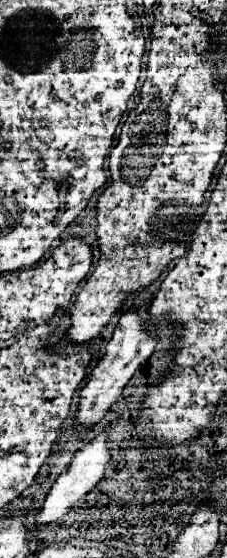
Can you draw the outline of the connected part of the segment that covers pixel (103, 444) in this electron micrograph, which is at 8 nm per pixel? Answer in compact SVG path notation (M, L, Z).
M101 431L91 443L87 443L83 449L75 451L71 463L69 463L69 465L65 467L65 471L57 477L57 481L55 481L55 485L51 487L51 491L49 491L49 495L47 495L47 499L45 499L45 503L43 503L43 507L39 509L39 513L37 513L37 517L35 517L35 525L59 523L61 517L63 517L69 509L73 509L73 507L79 503L79 499L81 499L83 495L87 495L87 493L103 479L105 465L107 465L109 457L111 457L105 437L107 437L107 431Z

